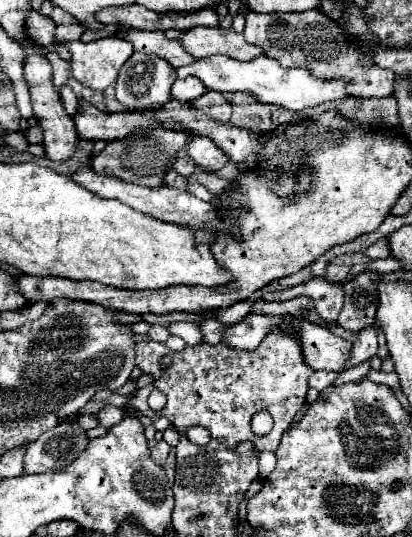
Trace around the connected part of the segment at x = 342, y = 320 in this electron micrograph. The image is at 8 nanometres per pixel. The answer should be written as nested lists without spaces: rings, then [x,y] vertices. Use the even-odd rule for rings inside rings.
[[[366,271],[344,285],[346,299],[338,315],[338,323],[344,329],[358,333],[364,325],[374,325],[374,311],[378,305],[374,279],[378,279],[378,273]]]

